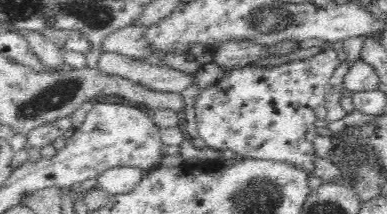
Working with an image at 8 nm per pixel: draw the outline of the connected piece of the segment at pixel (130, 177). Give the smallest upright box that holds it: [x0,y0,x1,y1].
[96,166,145,194]

